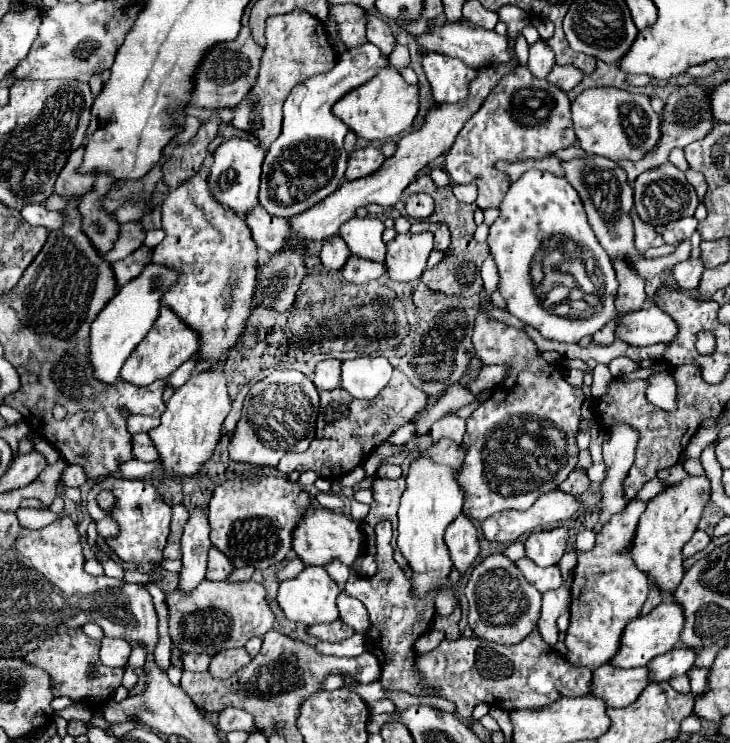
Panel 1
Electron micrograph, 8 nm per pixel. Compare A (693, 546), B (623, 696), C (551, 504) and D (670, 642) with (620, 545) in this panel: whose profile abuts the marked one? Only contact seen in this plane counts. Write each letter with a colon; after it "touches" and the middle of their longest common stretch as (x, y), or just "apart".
A: apart
B: touches (600, 666)
C: apart
D: touches (621, 635)

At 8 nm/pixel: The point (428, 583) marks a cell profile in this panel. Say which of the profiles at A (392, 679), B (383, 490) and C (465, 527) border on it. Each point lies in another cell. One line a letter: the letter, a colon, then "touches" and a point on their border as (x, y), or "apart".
A: touches (412, 589)
B: touches (397, 526)
C: touches (445, 541)

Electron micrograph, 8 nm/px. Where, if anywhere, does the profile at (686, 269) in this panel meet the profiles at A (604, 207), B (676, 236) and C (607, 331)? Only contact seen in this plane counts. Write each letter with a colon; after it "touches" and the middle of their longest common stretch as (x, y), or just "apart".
A: touches (678, 262)
B: apart
C: apart

